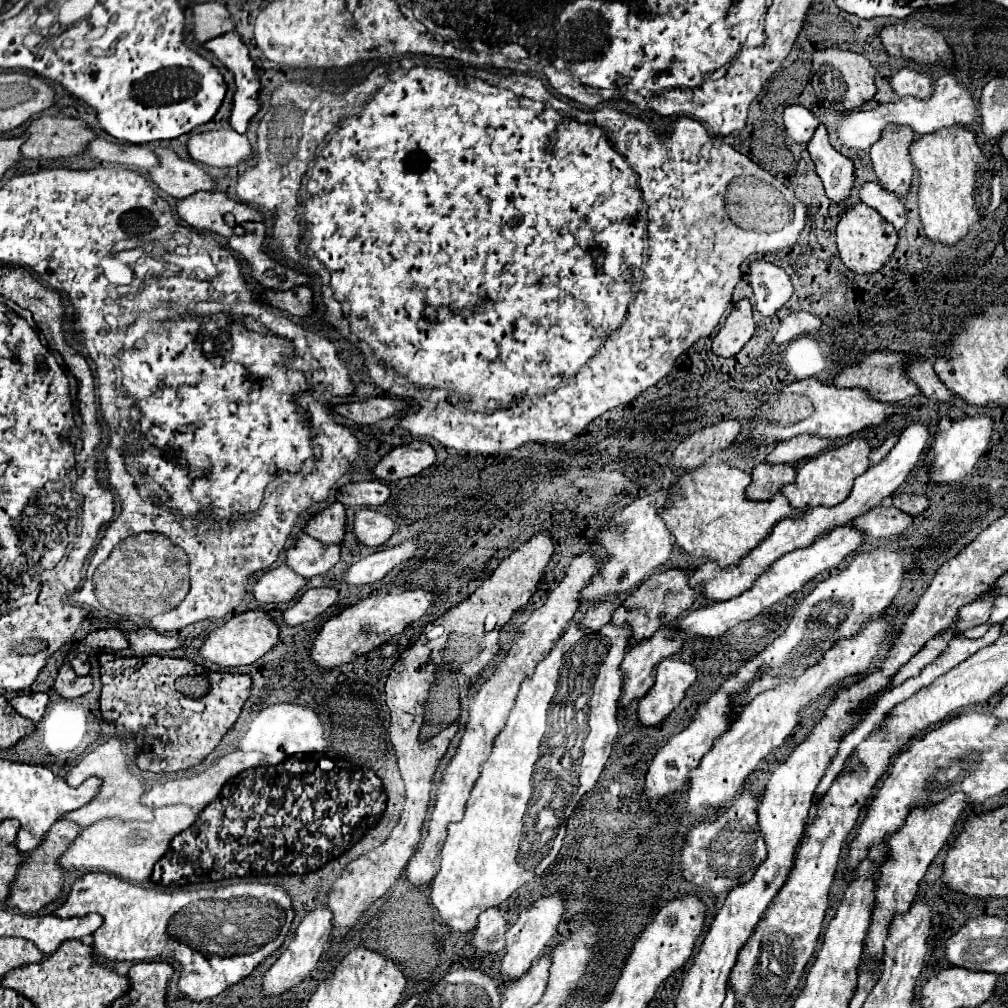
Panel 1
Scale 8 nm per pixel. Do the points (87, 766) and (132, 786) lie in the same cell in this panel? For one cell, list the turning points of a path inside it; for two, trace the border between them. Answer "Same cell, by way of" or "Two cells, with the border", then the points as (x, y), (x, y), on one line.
Same cell, by way of (112, 768)

